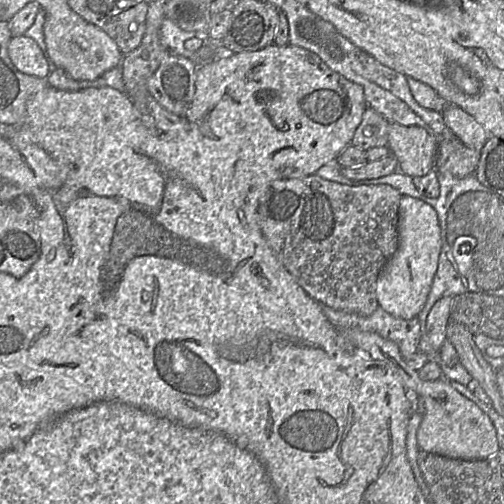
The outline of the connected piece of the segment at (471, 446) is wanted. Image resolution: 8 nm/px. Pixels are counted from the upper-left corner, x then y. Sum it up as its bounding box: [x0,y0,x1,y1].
[401,366,500,460]

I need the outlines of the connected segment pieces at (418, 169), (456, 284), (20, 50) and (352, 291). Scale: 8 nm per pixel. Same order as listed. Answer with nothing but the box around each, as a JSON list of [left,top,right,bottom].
[[387,123,438,177],[418,251,468,332],[8,36,51,79],[258,174,401,316]]

